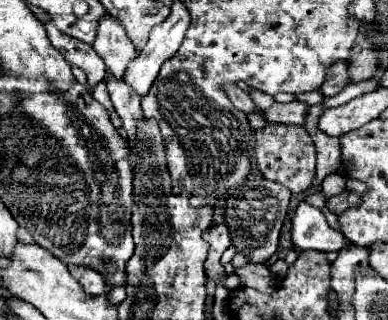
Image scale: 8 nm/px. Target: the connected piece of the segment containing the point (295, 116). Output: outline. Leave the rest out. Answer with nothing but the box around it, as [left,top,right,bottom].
[265,102,307,124]

